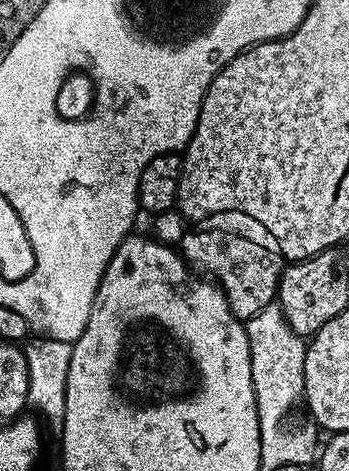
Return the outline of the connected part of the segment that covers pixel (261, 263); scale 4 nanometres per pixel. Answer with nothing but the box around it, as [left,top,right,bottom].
[180,211,284,321]

